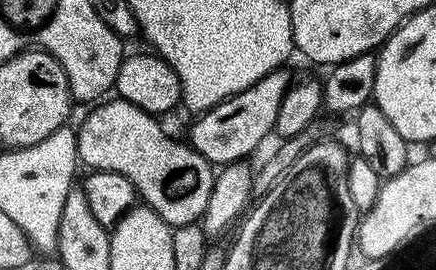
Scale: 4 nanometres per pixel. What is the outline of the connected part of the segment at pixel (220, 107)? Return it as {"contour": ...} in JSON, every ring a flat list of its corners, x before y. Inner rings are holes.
{"contour":[[284,68,271,70,250,88,220,102,212,110,203,111,197,117,200,119,192,126,191,147,216,168,226,167,231,162,245,161,258,148,259,141,267,133,275,131,278,108,290,85,286,71]]}

